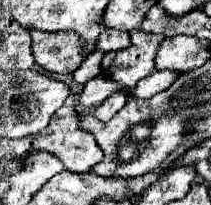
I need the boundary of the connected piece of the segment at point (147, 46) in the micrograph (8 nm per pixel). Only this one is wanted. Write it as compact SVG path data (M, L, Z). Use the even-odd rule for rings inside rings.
M141 29L131 31L129 35L131 35L131 45L127 49L105 53L103 73L109 79L133 89L139 79L155 71L157 47L165 37L155 33L145 33Z

